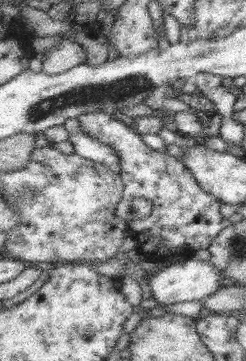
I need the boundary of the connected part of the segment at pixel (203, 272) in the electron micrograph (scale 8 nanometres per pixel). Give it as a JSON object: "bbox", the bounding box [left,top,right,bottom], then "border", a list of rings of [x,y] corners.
{"bbox":[149,258,224,305],"border":[[[186,258],[182,263],[173,263],[163,267],[155,274],[150,275],[149,285],[153,299],[161,305],[171,305],[180,302],[200,301],[203,302],[217,290],[221,290],[221,280],[224,278],[223,271],[219,271],[211,262],[200,262]]]}

